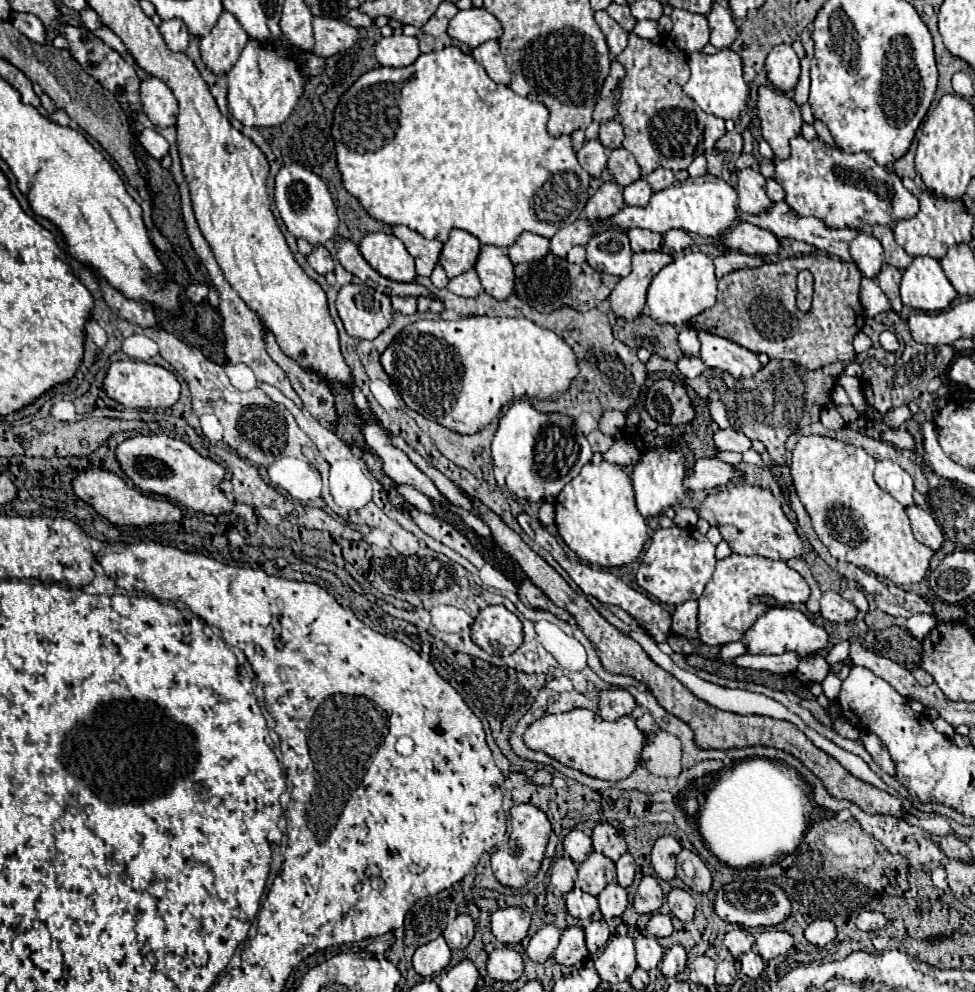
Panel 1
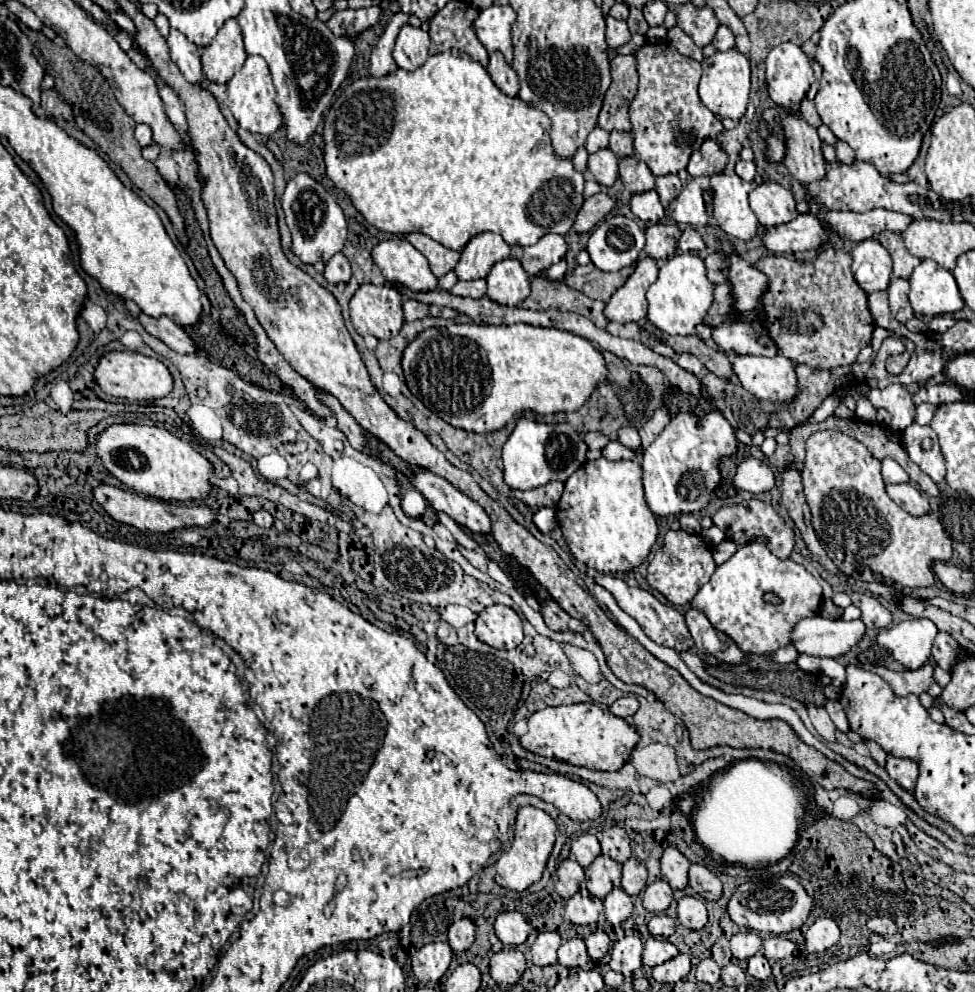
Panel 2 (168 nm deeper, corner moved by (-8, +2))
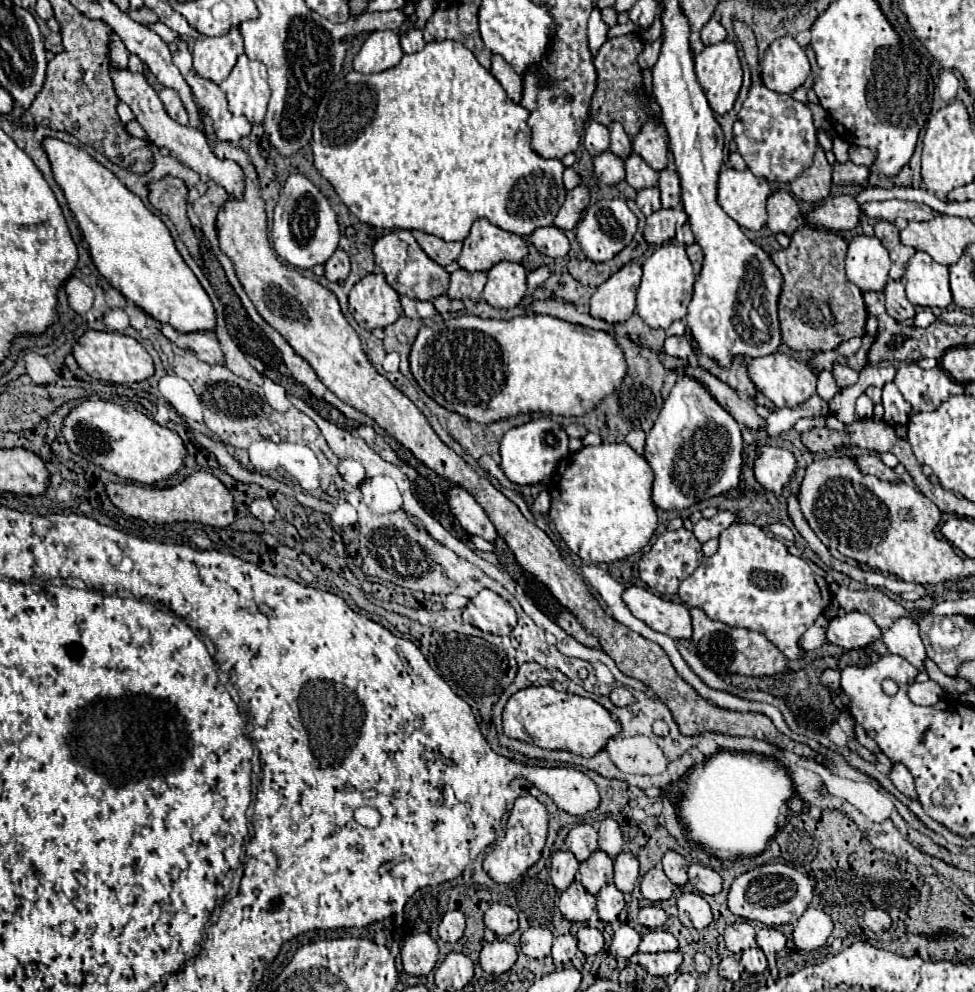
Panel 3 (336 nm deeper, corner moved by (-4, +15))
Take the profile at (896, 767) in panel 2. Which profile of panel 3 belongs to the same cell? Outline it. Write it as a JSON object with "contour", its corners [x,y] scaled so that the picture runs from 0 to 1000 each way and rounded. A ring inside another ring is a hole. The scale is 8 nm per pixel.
{"contour":[[[918,769],[918,771],[916,771],[916,777],[912,779],[912,785],[916,787],[916,791],[918,791],[926,801],[930,801],[932,805],[941,805],[941,797],[938,797],[938,791],[936,791],[936,783],[934,783],[934,779],[930,777],[928,771]]]}

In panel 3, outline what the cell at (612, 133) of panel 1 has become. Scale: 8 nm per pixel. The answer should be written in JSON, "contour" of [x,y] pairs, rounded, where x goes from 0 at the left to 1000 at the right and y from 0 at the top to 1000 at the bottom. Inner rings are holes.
{"contour":[[[629,122],[623,130],[627,134],[627,154],[631,154],[637,160],[643,160],[649,154],[649,150],[647,150],[645,136],[639,132],[639,126]]]}

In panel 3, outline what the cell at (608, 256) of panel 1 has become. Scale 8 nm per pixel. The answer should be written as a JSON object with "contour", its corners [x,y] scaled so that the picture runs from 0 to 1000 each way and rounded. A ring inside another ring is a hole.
{"contour":[[[614,201],[600,211],[598,221],[590,231],[590,237],[600,259],[610,265],[618,265],[637,255],[647,245],[651,233],[653,233],[653,219],[647,215],[647,211],[641,207],[639,201]]]}

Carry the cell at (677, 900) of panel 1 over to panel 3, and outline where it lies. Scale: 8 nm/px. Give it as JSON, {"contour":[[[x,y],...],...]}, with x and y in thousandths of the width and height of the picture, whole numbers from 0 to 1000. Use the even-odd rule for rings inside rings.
{"contour":[[[701,900],[694,906],[694,916],[696,916],[696,928],[703,934],[721,936],[731,928],[729,914],[717,900]]]}

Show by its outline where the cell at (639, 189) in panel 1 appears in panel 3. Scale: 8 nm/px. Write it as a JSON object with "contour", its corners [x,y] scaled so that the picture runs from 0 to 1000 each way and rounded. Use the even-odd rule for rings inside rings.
{"contour":[[[666,189],[666,191],[659,191],[653,195],[653,207],[655,211],[666,219],[668,215],[676,213],[678,211],[678,203],[676,203],[676,191],[674,189]]]}

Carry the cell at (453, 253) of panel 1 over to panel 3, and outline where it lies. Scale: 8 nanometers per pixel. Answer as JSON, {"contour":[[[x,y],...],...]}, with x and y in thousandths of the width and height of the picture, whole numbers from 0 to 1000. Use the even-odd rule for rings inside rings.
{"contour":[[[489,221],[481,239],[475,243],[475,253],[469,261],[473,271],[499,275],[512,263],[536,265],[543,257],[543,247],[536,239],[504,227],[499,221]]]}

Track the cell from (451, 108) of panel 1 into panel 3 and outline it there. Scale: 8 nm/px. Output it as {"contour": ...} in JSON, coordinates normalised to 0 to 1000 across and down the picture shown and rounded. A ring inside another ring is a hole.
{"contour":[[[444,41],[438,43],[434,51],[424,53],[424,55],[413,55],[411,64],[391,72],[391,74],[381,74],[372,76],[366,72],[356,74],[352,80],[342,82],[337,92],[331,96],[325,108],[323,116],[323,126],[321,126],[321,166],[333,178],[350,203],[360,211],[360,215],[370,223],[387,231],[430,231],[436,235],[442,235],[454,243],[475,243],[481,237],[481,231],[485,223],[489,221],[499,221],[506,227],[524,233],[528,237],[545,237],[553,229],[561,229],[567,225],[571,213],[575,211],[579,203],[579,189],[577,189],[577,166],[573,160],[557,160],[545,150],[545,130],[541,126],[541,110],[534,106],[528,106],[514,84],[497,70],[491,66],[487,55],[471,41]]]}

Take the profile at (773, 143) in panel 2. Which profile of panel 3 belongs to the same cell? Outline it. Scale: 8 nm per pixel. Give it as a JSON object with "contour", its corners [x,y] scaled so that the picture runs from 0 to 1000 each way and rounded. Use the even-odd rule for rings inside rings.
{"contour":[[[754,21],[752,27],[762,45],[762,53],[770,70],[770,90],[752,126],[756,152],[764,160],[766,170],[770,170],[776,178],[807,186],[815,182],[815,178],[819,178],[819,174],[824,174],[828,166],[832,166],[836,150],[838,150],[838,130],[834,126],[832,110],[826,104],[815,102],[811,96],[795,94],[783,86],[776,43],[774,43],[774,35],[770,27],[760,21]]]}

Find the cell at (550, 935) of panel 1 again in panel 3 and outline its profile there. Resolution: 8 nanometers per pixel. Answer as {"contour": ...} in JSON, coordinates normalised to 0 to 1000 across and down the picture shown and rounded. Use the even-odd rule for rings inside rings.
{"contour":[[[543,934],[534,943],[534,959],[543,967],[557,967],[565,961],[565,951],[567,951],[567,941],[557,934]]]}

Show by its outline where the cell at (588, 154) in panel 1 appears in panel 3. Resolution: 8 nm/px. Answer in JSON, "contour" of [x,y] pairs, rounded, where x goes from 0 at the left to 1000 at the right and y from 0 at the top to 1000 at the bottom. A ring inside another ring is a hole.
{"contour":[[[621,152],[612,158],[608,158],[608,168],[610,176],[614,178],[616,184],[621,186],[633,186],[635,182],[641,180],[641,170],[639,170],[639,160],[629,156],[627,152]]]}

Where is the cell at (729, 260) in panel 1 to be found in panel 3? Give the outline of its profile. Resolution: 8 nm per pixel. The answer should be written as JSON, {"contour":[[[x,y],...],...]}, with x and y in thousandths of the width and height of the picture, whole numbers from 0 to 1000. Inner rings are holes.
{"contour":[[[711,245],[711,247],[705,249],[705,259],[707,259],[713,275],[717,275],[719,273],[719,265],[721,265],[721,251],[715,245]]]}

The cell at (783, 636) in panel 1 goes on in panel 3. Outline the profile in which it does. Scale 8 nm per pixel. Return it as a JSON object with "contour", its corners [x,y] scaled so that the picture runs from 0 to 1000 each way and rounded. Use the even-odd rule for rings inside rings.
{"contour":[[[869,618],[867,622],[854,622],[848,630],[848,646],[865,654],[885,654],[904,644],[904,634],[887,618]]]}

